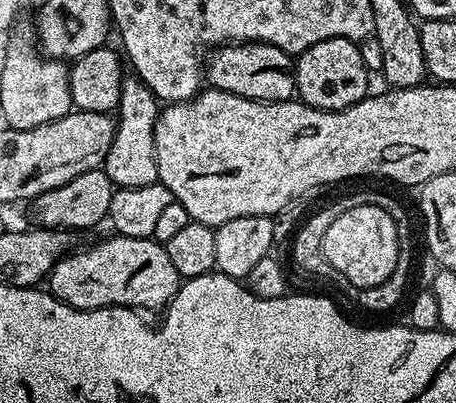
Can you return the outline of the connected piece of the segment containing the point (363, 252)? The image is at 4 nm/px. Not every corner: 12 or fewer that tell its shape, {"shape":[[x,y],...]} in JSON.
{"shape":[[377,206],[340,213],[321,255],[358,291],[395,272],[395,220]]}

